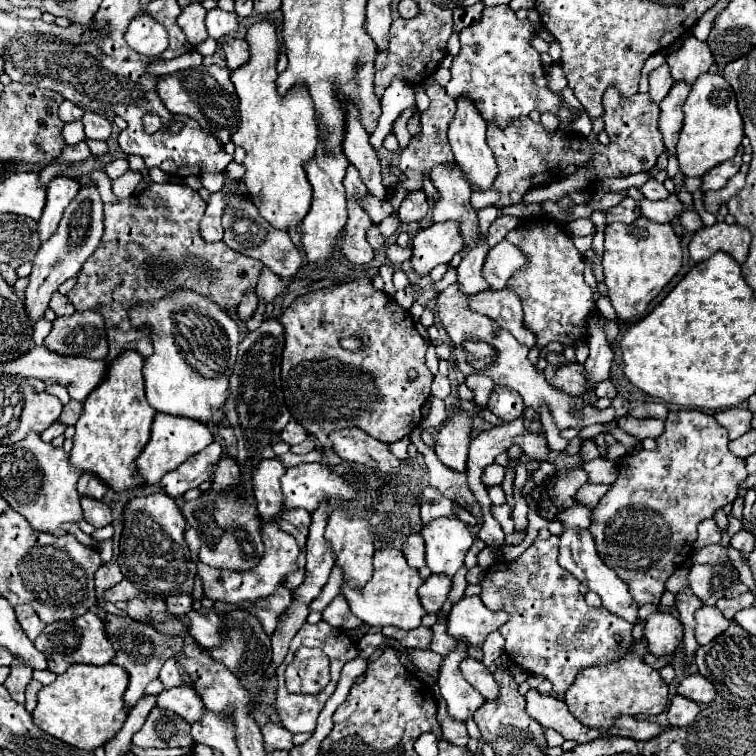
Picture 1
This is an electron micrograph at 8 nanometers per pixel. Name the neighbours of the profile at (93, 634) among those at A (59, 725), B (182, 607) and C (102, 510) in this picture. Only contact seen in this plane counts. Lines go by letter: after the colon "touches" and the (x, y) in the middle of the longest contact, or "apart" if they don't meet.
A: touches (84, 663)
B: apart
C: apart

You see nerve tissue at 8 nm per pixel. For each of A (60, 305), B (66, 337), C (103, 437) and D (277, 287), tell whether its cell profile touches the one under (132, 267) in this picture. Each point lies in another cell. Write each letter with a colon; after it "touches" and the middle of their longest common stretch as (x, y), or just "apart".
A: touches (71, 303)
B: touches (105, 327)
C: touches (129, 349)
D: touches (259, 278)

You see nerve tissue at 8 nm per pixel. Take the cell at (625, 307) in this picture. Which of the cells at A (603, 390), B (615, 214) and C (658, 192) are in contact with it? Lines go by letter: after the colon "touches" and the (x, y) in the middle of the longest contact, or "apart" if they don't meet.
A: apart
B: touches (624, 221)
C: apart

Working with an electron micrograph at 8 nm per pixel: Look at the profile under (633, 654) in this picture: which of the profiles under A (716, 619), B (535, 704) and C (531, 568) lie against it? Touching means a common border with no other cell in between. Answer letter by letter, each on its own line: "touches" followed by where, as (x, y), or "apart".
A: apart
B: touches (580, 721)
C: touches (596, 664)

